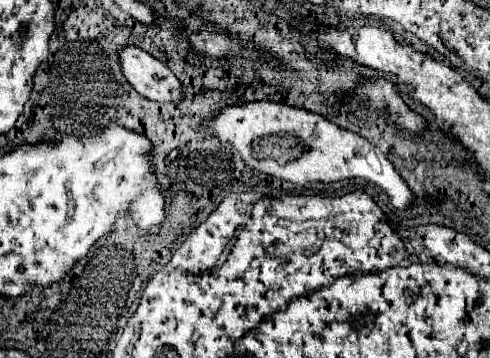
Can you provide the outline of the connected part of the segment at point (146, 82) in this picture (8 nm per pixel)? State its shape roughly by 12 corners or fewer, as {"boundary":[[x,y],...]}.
{"boundary":[[119,50],[127,82],[145,98],[177,102],[181,82],[149,52]]}

